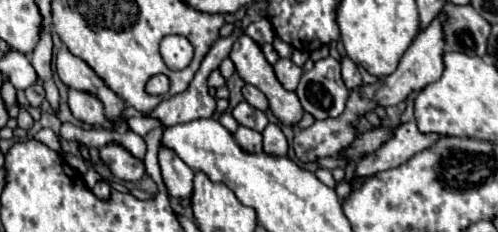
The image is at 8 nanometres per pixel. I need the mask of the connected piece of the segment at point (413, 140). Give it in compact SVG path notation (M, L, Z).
M402 123L396 129L394 137L386 145L382 145L382 149L362 159L354 177L370 177L390 167L398 167L406 163L410 157L414 157L414 153L420 153L422 149L430 149L430 145L438 141L438 137L442 135L440 133L420 133L416 123Z

